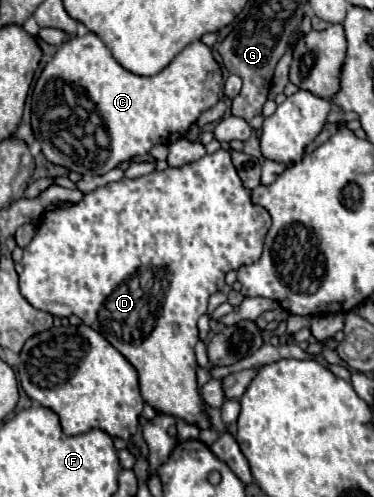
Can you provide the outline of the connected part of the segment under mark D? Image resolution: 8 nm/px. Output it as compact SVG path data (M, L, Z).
M220 148L218 152L206 154L204 158L184 164L180 168L166 168L162 172L154 170L154 172L134 178L134 180L122 178L118 182L110 182L106 186L100 186L100 188L88 192L80 202L74 202L70 208L56 208L56 210L44 212L42 222L38 224L36 236L24 248L24 256L22 256L24 272L20 274L20 292L34 308L48 312L52 316L58 316L58 318L78 316L86 326L100 332L136 368L144 402L148 402L162 414L176 414L178 418L184 418L186 422L198 424L200 428L208 428L210 422L208 422L206 414L202 412L202 400L200 400L198 386L196 386L196 356L194 356L194 346L198 342L196 322L202 314L206 314L208 298L214 292L222 290L226 272L238 270L244 264L248 266L260 258L262 244L268 234L268 226L272 226L272 216L268 214L268 210L264 210L262 206L256 206L252 202L250 190L240 182L240 176L238 176L236 168L232 166L230 150Z

